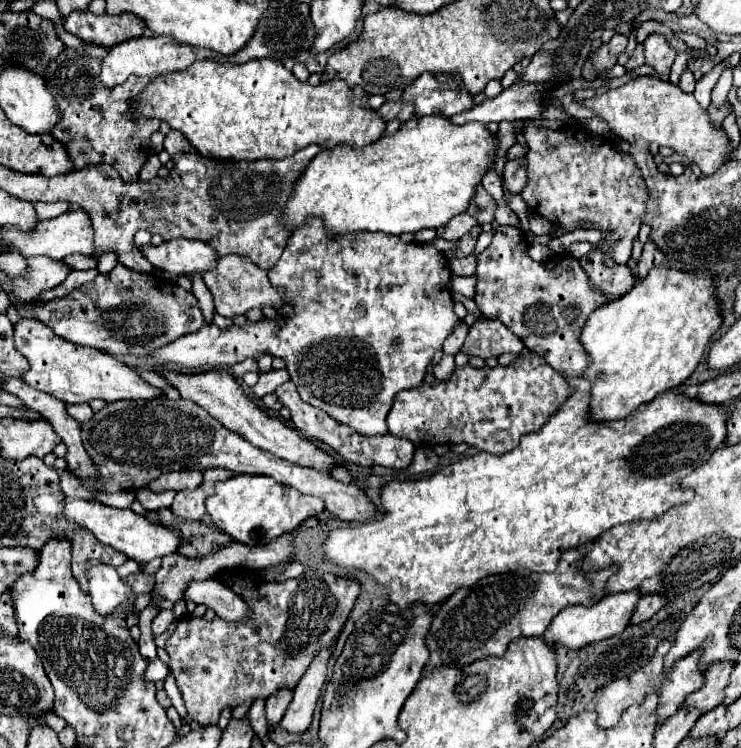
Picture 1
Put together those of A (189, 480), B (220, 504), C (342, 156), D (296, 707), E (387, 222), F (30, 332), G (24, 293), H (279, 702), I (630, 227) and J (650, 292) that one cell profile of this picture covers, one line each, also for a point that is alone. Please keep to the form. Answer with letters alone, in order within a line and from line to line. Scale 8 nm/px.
A
B
C E
D
F
G
H
I
J

